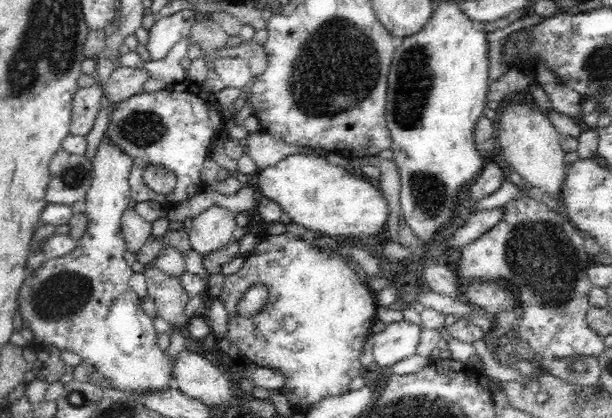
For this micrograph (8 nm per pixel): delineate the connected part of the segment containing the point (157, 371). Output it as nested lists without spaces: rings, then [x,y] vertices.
[[[104,137],[97,146],[92,160],[92,183],[85,196],[87,230],[71,254],[59,258],[46,258],[23,282],[18,297],[23,327],[33,331],[32,343],[57,348],[60,352],[75,352],[83,363],[95,367],[101,376],[114,388],[139,395],[145,392],[171,389],[173,386],[172,360],[159,349],[154,320],[141,309],[139,296],[130,288],[130,276],[134,273],[123,258],[127,252],[121,232],[125,212],[131,202],[131,188],[128,181],[133,159],[123,149]]]

